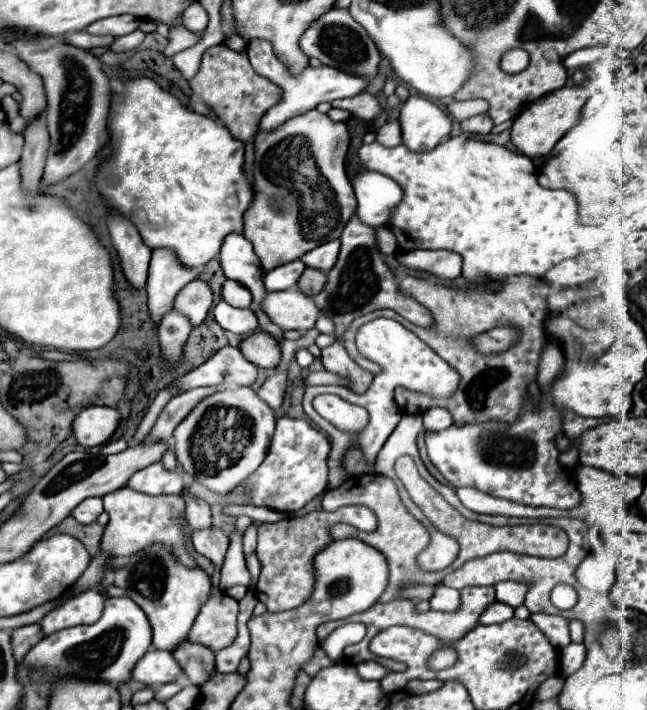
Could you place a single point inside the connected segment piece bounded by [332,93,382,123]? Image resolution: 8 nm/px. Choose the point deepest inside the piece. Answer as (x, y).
(364, 106)

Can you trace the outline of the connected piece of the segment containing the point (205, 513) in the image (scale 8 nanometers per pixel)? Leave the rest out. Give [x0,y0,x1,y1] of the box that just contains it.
[180,489,212,529]

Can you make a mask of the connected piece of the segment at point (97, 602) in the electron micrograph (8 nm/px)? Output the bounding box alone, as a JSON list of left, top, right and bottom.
[40,591,106,635]

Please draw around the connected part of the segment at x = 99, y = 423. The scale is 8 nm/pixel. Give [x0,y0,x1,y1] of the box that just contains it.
[72,407,120,447]

